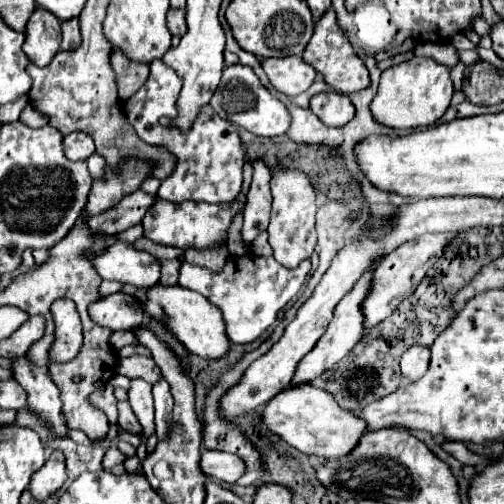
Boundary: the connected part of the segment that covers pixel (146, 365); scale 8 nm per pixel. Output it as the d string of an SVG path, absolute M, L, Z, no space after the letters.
M131 355L127 359L119 359L117 373L127 375L129 379L141 377L147 383L157 383L157 379L161 377L161 371L153 363L153 359L151 357L143 357L143 355Z

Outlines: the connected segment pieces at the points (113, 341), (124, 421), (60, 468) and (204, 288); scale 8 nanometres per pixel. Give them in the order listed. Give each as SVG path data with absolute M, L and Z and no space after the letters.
M115 331L111 333L111 337L109 337L109 345L115 349L115 351L119 351L121 347L125 347L125 345L129 345L129 343L137 343L137 339L135 339L135 335L131 331Z
M119 401L117 407L119 407L119 425L121 425L125 431L131 431L131 433L139 435L139 433L141 433L141 425L139 425L139 421L137 421L131 405L129 405L127 401Z
M53 451L51 457L45 461L45 465L31 477L29 491L33 493L35 499L43 501L51 493L55 493L63 483L65 483L65 457L61 451Z
M247 253L243 257L229 257L221 271L211 271L199 265L191 265L185 259L179 269L179 285L203 293L211 303L215 303L227 325L227 337L233 343L251 343L255 341L275 319L281 307L297 295L305 277L311 269L311 261L303 261L297 269L285 269L273 257L257 257Z

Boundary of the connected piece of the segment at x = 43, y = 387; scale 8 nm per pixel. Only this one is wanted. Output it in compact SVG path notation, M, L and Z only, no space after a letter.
M25 355L19 359L11 359L11 371L13 371L13 379L19 381L19 385L27 391L29 407L33 411L39 411L39 417L47 423L47 429L53 435L65 437L69 429L61 415L59 389L57 385L53 385L49 377L49 369L33 365Z

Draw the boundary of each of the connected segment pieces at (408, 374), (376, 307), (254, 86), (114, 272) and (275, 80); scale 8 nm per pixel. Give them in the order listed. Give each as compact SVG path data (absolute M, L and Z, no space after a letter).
M411 345L401 357L401 373L409 381L419 381L425 375L429 365L429 347L427 345Z
M427 233L425 237L419 237L415 241L407 241L407 243L399 245L393 253L389 253L381 259L381 263L373 275L373 287L367 295L367 299L363 301L363 315L365 315L365 331L363 333L365 335L377 323L387 319L393 313L393 309L397 309L397 305L417 289L417 285L421 283L425 273L435 265L435 261L445 251L445 245L449 245L449 241L453 237L455 237L455 233Z
M239 63L227 65L223 69L221 85L217 85L217 89L211 97L211 105L227 121L241 125L243 129L251 131L253 135L261 135L261 137L285 135L287 129L289 129L289 123L291 123L291 115L285 109L285 105L261 85L259 77L253 73L251 67L245 67L245 65L239 65Z
M115 243L99 255L91 257L93 267L103 279L129 283L137 287L153 287L159 283L159 263L153 255L137 251L131 243Z
M297 55L283 59L265 59L263 71L267 73L271 85L287 97L305 93L313 85L317 75L317 71Z

